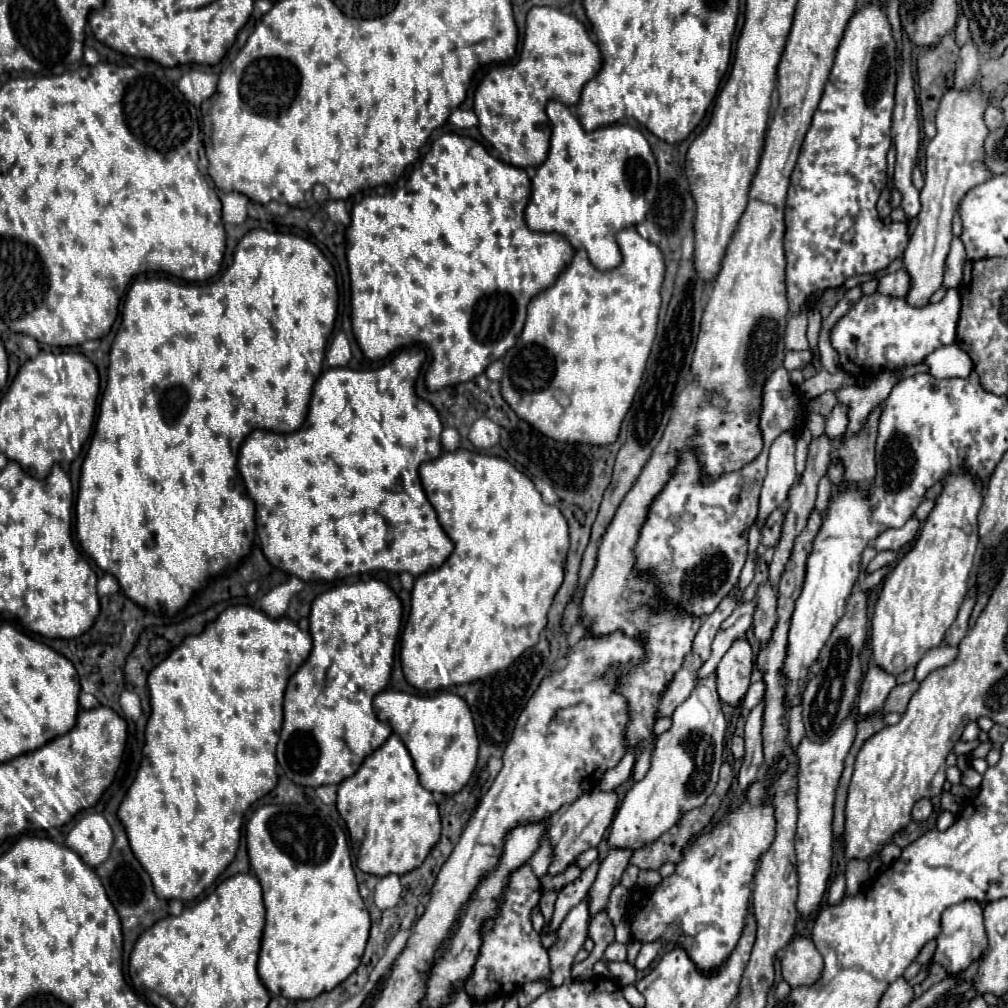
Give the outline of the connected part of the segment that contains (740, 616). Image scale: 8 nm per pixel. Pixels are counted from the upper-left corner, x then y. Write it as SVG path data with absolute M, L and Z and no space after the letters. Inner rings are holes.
M754 600L736 606L736 610L728 616L728 620L722 622L722 626L720 626L720 630L718 630L714 642L712 642L712 656L708 658L708 662L702 664L702 668L698 672L698 678L704 678L704 676L708 676L710 672L716 670L718 662L728 652L728 648L738 638L746 636L748 628L752 626L752 620L754 620Z

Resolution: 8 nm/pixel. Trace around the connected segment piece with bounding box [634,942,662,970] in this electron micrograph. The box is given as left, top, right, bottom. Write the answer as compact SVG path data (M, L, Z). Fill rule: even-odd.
M660 942L642 944L642 950L640 950L640 954L638 954L636 962L634 962L634 968L636 968L636 970L644 970L644 968L648 968L650 962L658 956L658 950L660 950L660 948L662 948Z

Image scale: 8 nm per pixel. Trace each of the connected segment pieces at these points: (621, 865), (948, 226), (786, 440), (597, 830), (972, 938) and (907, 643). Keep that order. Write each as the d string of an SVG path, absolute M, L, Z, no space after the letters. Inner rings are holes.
M610 848L608 856L604 858L598 876L590 888L590 914L596 914L598 910L606 908L610 890L620 882L620 876L624 868L628 866L628 860L632 856L630 848Z
M980 78L968 90L950 88L938 106L936 136L926 146L926 170L924 188L920 192L922 212L918 214L918 226L904 252L904 270L910 274L910 290L906 302L914 308L922 308L930 302L930 296L942 286L946 256L952 242L952 216L958 212L962 198L978 184L990 180L994 174L986 170L984 142L990 134L984 112L990 106L990 94L980 86Z
M786 432L770 448L770 458L768 458L768 474L760 492L760 508L758 508L758 518L756 524L762 528L762 522L780 508L788 492L792 490L794 482L798 480L796 468L794 468L794 432Z
M598 788L582 794L578 800L574 800L570 806L564 806L556 820L548 828L548 838L552 846L552 862L548 866L550 876L562 874L568 866L576 862L580 852L598 846L604 838L604 832L614 820L614 812L618 810L618 794L616 792L602 792Z
M964 900L960 904L950 906L942 914L942 932L938 934L936 942L938 942L938 948L936 948L936 954L934 954L932 960L936 964L944 966L950 976L968 968L974 960L980 958L980 954L988 946L986 930L984 930L984 924L982 924L982 906L976 900Z
M968 472L960 476L950 474L942 482L944 482L944 492L936 498L936 506L926 518L914 548L886 576L884 588L874 608L872 636L870 636L872 660L878 668L882 668L892 676L902 674L908 668L914 668L930 648L942 644L942 638L946 638L946 630L952 626L958 614L962 598L966 598L966 590L970 590L976 548L978 548L978 510L982 506L980 482L976 476Z

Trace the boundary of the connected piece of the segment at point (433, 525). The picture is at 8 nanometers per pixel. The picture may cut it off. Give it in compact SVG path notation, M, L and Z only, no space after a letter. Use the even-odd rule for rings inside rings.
M424 348L416 350L406 350L396 354L386 366L378 370L350 370L350 368L330 368L324 370L322 376L314 384L312 400L310 400L310 412L304 422L304 426L294 432L294 434L276 434L276 432L266 432L266 430L256 430L252 432L244 444L240 446L238 454L238 470L244 478L246 492L256 504L256 532L262 542L262 552L268 558L268 562L282 572L296 576L304 582L308 580L344 580L348 576L360 574L360 572L372 572L372 570L390 570L390 572L410 572L412 576L426 574L428 570L434 570L442 566L448 556L454 550L454 544L450 538L444 534L444 530L438 524L438 518L434 514L434 508L430 506L424 490L420 490L420 478L418 478L418 466L422 462L430 462L442 454L442 444L440 444L440 434L442 434L442 420L438 410L416 396L414 382L420 374L420 368L426 360Z

